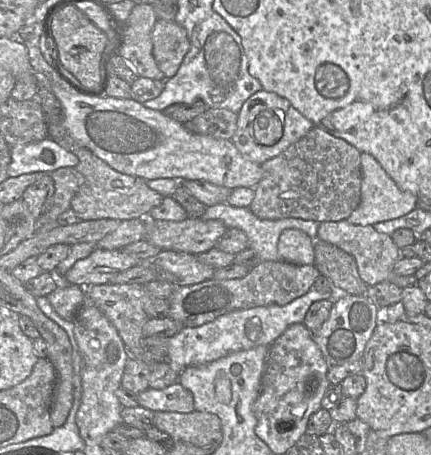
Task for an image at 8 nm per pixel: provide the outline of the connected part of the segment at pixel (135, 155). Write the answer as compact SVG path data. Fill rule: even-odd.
M50 67L53 92L61 103L66 129L75 140L116 171L144 180L200 180L231 190L238 187L255 188L261 180L261 165L246 159L232 140L190 131L163 111L147 108L131 98L81 94Z

